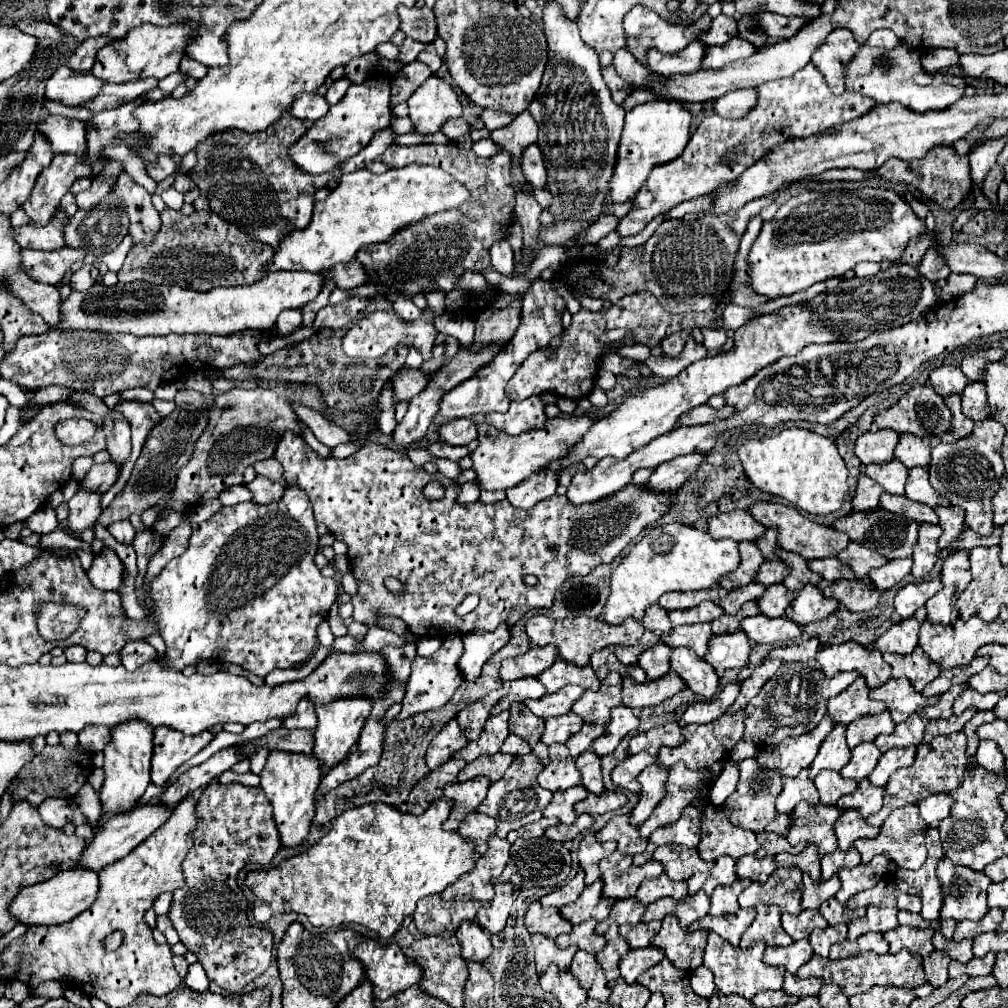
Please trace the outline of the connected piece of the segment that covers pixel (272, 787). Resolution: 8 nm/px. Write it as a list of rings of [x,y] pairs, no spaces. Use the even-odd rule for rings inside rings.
[[[270,752],[264,770],[260,772],[260,788],[274,808],[274,820],[282,838],[284,848],[292,848],[300,844],[308,836],[308,828],[314,818],[314,794],[322,780],[320,760],[312,754],[290,754],[290,752]]]

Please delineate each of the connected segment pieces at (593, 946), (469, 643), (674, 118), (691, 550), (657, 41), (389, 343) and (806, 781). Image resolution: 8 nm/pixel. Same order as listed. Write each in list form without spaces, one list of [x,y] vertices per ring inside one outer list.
[[[586,920],[586,922],[582,922],[582,924],[576,924],[570,934],[558,936],[558,938],[556,938],[556,944],[558,944],[560,948],[578,946],[580,950],[586,950],[586,952],[590,952],[590,954],[596,954],[598,950],[604,948],[606,940],[604,940],[604,936],[596,934],[594,928],[596,928],[596,920]]]
[[[500,624],[492,632],[468,632],[466,636],[462,636],[462,640],[464,640],[464,654],[458,666],[464,674],[464,680],[474,682],[480,676],[486,660],[508,644],[510,626]]]
[[[656,100],[656,102],[640,104],[630,112],[626,112],[624,134],[618,144],[618,156],[616,156],[614,174],[610,178],[606,204],[622,204],[634,200],[642,184],[648,180],[652,168],[678,158],[688,144],[690,122],[692,122],[692,114],[684,110],[678,102]]]
[[[684,524],[656,526],[630,550],[626,558],[610,576],[610,596],[604,604],[602,616],[608,624],[622,624],[626,618],[642,620],[644,610],[656,604],[658,598],[672,590],[706,590],[734,568],[738,568],[738,544],[730,538],[714,540],[708,532]]]
[[[636,6],[624,18],[626,48],[640,64],[646,64],[646,52],[650,48],[658,48],[660,52],[678,52],[692,42],[694,33],[697,33],[698,37],[698,34],[709,28],[711,22],[712,18],[705,13],[687,28],[680,24],[676,26],[664,22],[654,10]]]
[[[426,306],[422,310],[422,316],[414,322],[406,322],[402,318],[398,318],[392,312],[372,312],[368,316],[364,316],[360,322],[356,322],[344,336],[344,352],[348,356],[356,356],[356,358],[376,358],[376,356],[384,356],[388,352],[388,348],[404,344],[408,348],[416,348],[422,358],[432,358],[432,348],[434,348],[434,340],[436,340],[436,328],[434,328],[434,318],[436,314],[430,310],[430,306]]]
[[[804,768],[794,778],[784,778],[784,790],[780,792],[780,796],[776,800],[776,808],[778,808],[778,812],[790,812],[802,800],[808,800],[808,802],[820,800],[818,790],[808,776],[808,768]]]

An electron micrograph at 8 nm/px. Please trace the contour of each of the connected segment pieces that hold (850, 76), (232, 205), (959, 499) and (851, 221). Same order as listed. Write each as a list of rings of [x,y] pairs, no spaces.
[[[868,44],[860,46],[856,56],[846,64],[846,90],[860,92],[872,98],[876,104],[886,102],[900,102],[914,112],[938,110],[954,104],[964,94],[964,76],[950,76],[950,74],[928,74],[920,66],[920,54],[914,48],[906,48],[906,44],[896,46],[894,50],[872,48]]]
[[[284,112],[278,122],[270,124],[266,132],[226,130],[208,136],[196,148],[196,166],[190,176],[202,196],[208,200],[210,212],[214,210],[222,220],[232,222],[238,230],[248,232],[254,240],[262,240],[278,248],[278,216],[284,216],[286,226],[282,234],[302,230],[308,226],[314,208],[314,192],[332,180],[340,180],[340,170],[310,176],[302,172],[290,158],[288,148],[306,132],[302,120]]]
[[[994,418],[974,422],[974,430],[970,436],[960,438],[952,444],[934,446],[932,462],[928,466],[930,484],[934,486],[934,490],[940,496],[948,498],[952,506],[960,506],[964,510],[964,524],[982,536],[990,536],[994,530],[992,496],[998,490],[998,482],[1002,476],[1002,462],[998,456],[1002,440],[1004,426]]]
[[[858,188],[852,192],[834,190],[834,192],[810,192],[804,190],[798,196],[790,198],[772,220],[766,220],[758,238],[754,240],[748,252],[748,286],[766,298],[788,296],[800,290],[810,288],[816,282],[824,282],[828,278],[844,276],[858,262],[882,262],[884,258],[896,260],[902,256],[908,240],[924,236],[924,222],[918,220],[908,206],[908,202],[892,190],[884,188]]]

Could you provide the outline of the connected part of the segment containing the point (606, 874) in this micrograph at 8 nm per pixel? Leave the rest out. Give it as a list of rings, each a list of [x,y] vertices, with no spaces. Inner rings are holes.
[[[614,852],[600,862],[600,870],[606,898],[630,898],[636,894],[642,880],[660,876],[664,868],[656,860],[648,860],[642,866],[634,866],[632,856]]]

